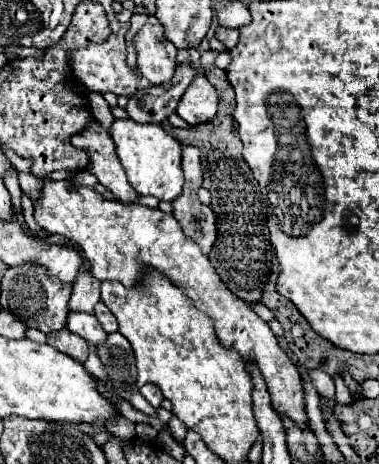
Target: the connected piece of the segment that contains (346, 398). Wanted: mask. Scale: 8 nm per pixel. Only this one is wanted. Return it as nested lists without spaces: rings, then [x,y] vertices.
[[[336,376],[334,378],[334,384],[336,384],[336,402],[338,404],[352,404],[356,398],[350,394],[350,390],[346,388],[346,384],[344,384],[344,380],[342,380],[342,376]]]

